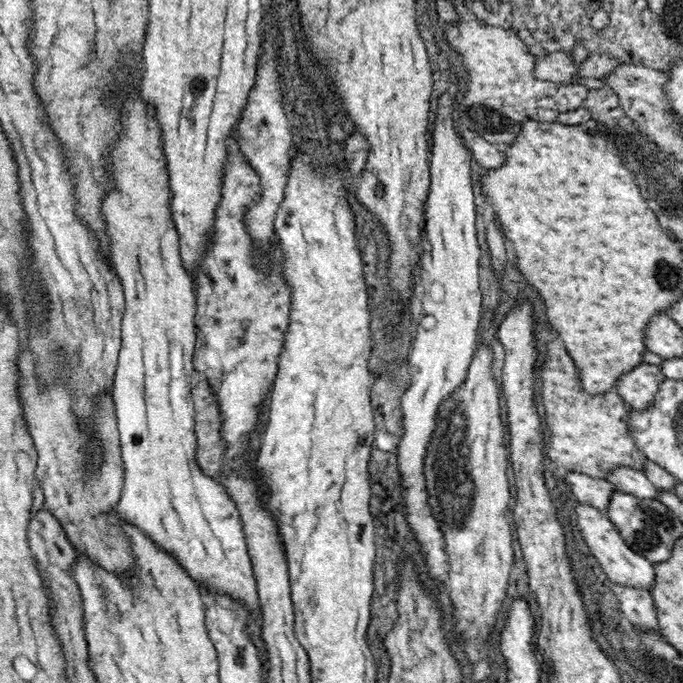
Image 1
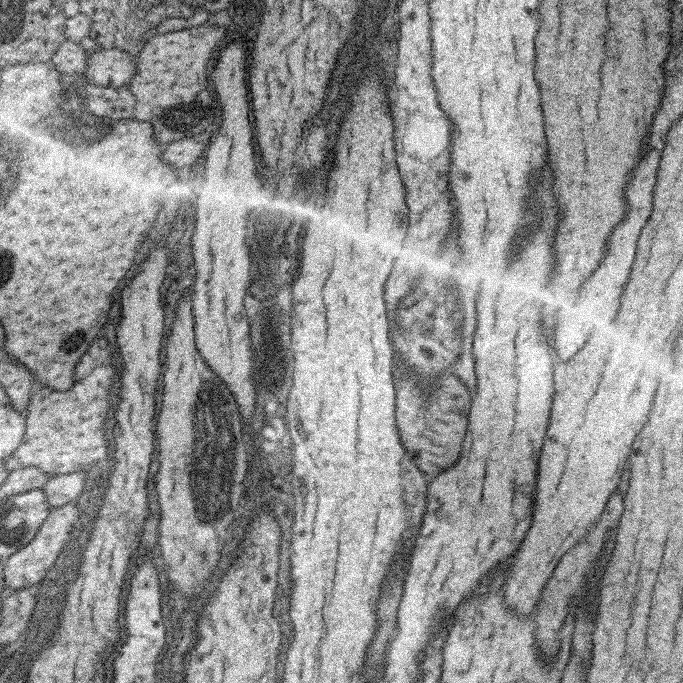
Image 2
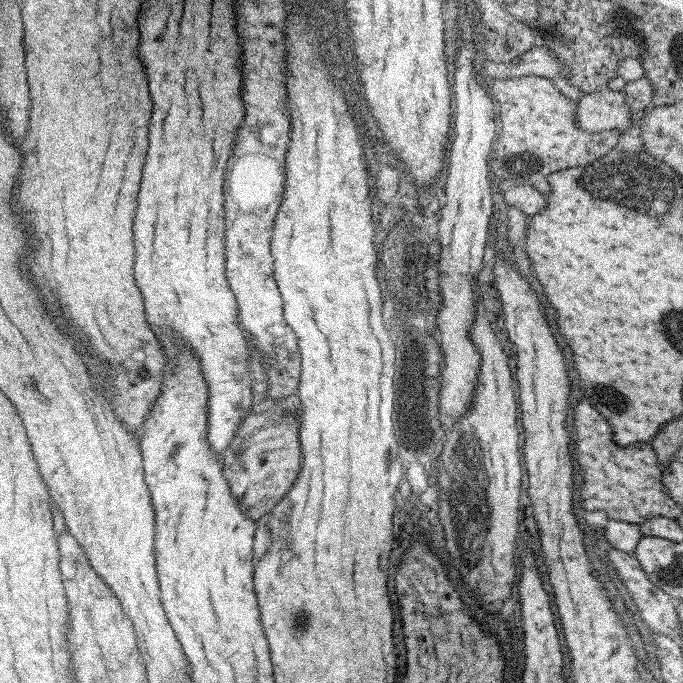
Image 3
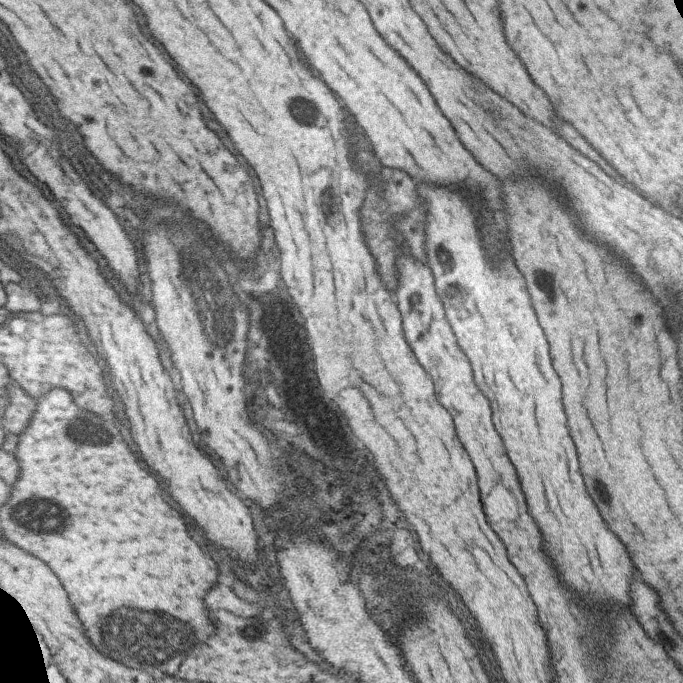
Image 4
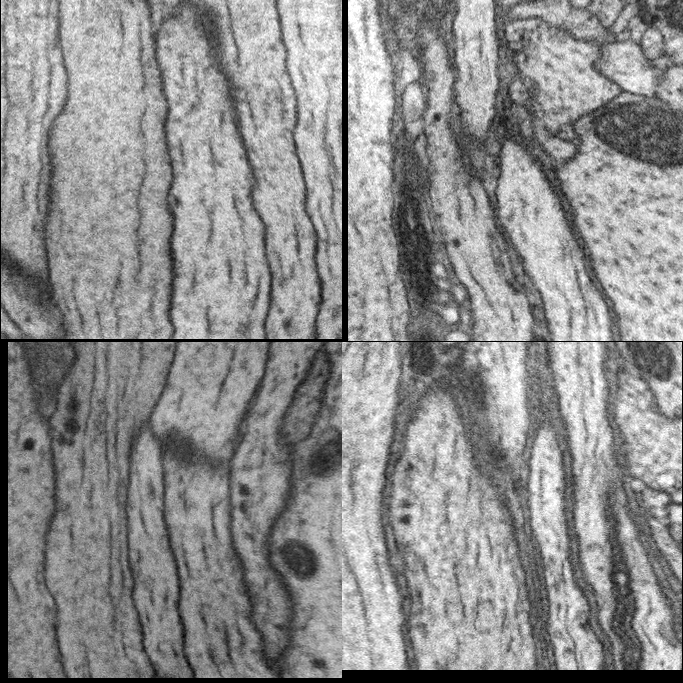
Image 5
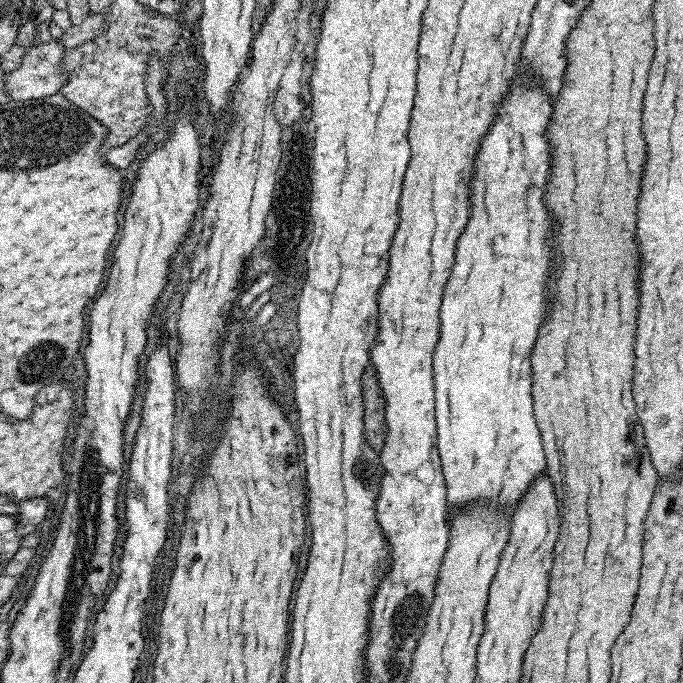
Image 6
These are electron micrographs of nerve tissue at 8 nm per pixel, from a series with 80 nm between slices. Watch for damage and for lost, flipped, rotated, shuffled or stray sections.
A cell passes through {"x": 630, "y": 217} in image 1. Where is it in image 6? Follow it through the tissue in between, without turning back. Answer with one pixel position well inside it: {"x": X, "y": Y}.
{"x": 41, "y": 206}

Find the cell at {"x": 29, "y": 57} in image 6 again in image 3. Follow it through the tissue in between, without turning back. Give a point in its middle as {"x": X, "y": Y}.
{"x": 601, "y": 110}

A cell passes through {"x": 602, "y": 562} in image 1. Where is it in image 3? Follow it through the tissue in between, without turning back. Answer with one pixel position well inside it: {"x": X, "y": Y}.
{"x": 658, "y": 609}

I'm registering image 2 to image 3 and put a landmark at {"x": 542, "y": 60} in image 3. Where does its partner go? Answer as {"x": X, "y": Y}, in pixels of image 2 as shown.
{"x": 159, "y": 16}

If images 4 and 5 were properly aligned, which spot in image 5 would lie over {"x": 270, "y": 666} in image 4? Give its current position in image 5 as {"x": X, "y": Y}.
{"x": 530, "y": 70}

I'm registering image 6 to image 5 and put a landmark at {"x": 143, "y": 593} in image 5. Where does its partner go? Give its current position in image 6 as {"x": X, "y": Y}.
{"x": 527, "y": 621}

